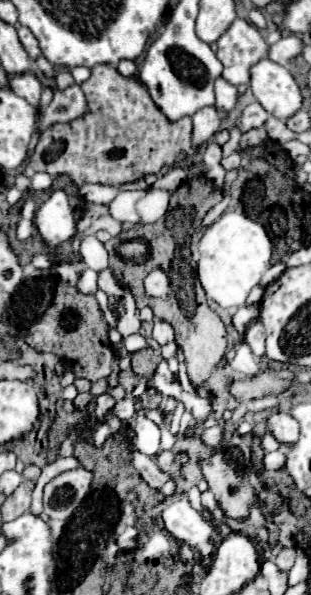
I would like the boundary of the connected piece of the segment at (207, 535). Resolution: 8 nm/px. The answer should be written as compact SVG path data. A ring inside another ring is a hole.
M187 493L181 499L173 501L169 507L165 507L161 517L165 529L177 539L185 541L193 551L199 551L201 563L207 567L211 563L211 553L213 553L213 545L211 545L213 527L207 521L203 521L199 511L191 507Z

